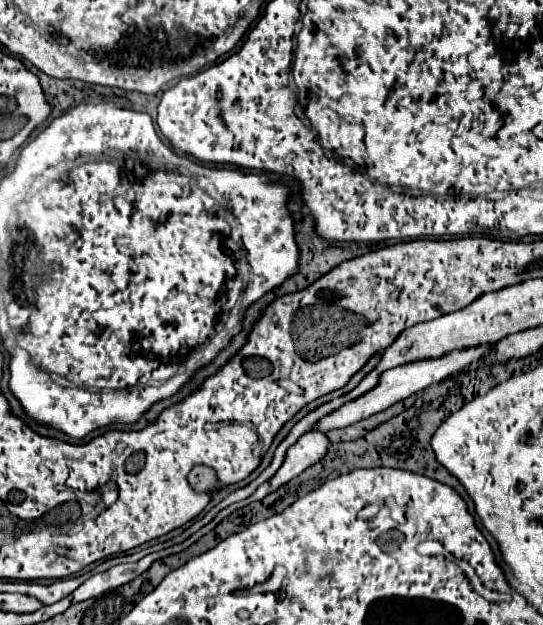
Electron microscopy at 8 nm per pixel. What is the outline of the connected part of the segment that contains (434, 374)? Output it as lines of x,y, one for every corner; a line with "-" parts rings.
486,346
486,348
468,348
468,350
462,350
462,352
452,352
450,356
442,356
438,360
424,360
424,362
414,362
414,364
406,364
406,366
398,366
398,368
392,368
388,372
382,374
378,386
370,392
366,392
364,396
360,396
358,400
350,402
350,404
344,404
342,408
338,408
338,412
332,412
330,416
322,418
320,424
318,424
318,432
328,432
332,428
344,428
348,424
354,424
358,420
364,420
372,414
378,414
386,408
390,408
392,404
400,402
400,400
406,400
408,396
412,394
418,394
422,390
426,390
428,386
436,384
436,382
442,382
444,378
448,378
450,374
456,374
460,372
462,368
470,366
472,362
476,362
478,358
482,358
486,354
486,350
490,350
492,346

